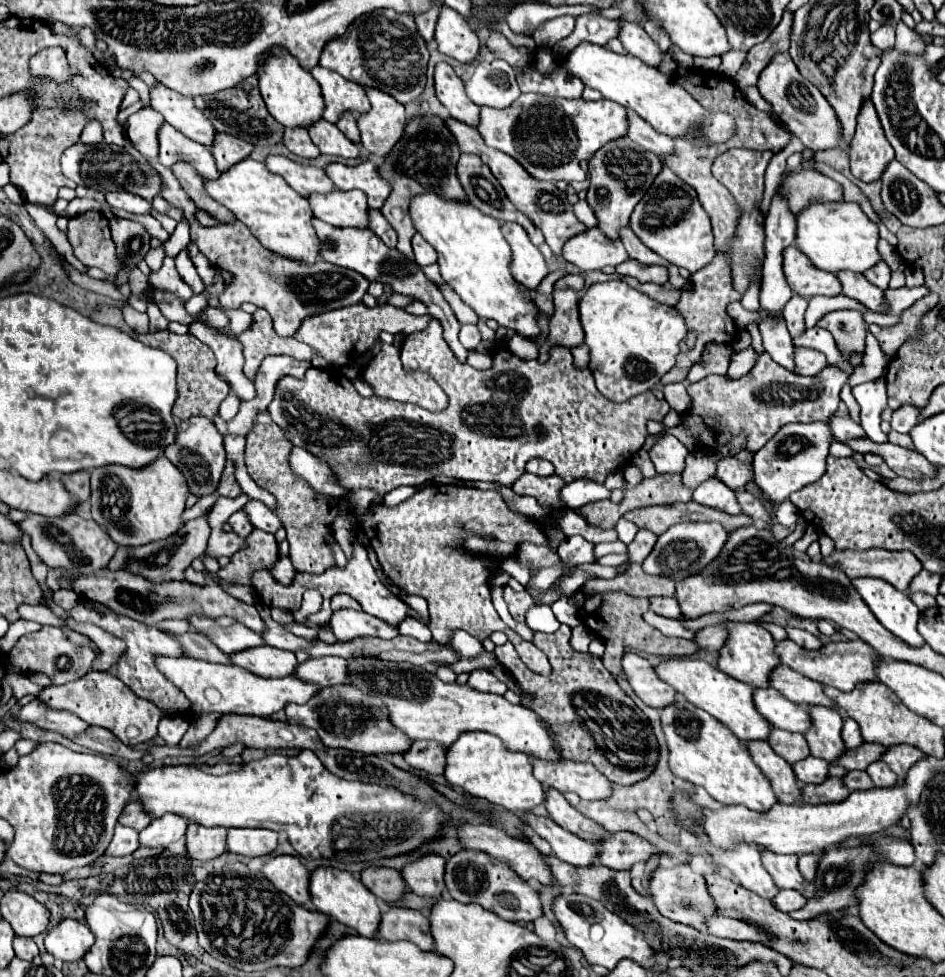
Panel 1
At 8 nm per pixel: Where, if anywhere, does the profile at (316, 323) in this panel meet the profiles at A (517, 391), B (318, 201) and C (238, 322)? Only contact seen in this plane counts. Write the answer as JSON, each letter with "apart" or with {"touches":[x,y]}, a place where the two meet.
{"A":{"touches":[418,330]},"B":"apart","C":"apart"}

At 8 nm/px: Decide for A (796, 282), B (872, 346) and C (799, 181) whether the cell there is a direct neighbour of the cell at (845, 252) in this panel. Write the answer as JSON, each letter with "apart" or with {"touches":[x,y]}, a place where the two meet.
{"A":{"touches":[810,261]},"B":"apart","C":{"touches":[817,201]}}

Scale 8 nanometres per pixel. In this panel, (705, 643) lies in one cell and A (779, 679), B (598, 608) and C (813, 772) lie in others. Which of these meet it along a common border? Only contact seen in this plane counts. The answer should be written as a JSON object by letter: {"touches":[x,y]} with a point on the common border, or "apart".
{"A":"apart","B":{"touches":[695,646]},"C":"apart"}

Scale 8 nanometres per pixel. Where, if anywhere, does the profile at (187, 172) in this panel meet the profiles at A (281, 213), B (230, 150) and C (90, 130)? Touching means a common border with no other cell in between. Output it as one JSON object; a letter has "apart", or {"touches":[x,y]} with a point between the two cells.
{"A":{"touches":[215,199]},"B":"apart","C":"apart"}

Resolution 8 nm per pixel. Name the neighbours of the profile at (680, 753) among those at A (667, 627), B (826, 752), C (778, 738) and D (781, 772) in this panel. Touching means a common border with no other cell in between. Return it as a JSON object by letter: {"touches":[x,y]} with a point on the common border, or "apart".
{"A":"apart","B":"apart","C":"apart","D":{"touches":[761,771]}}

